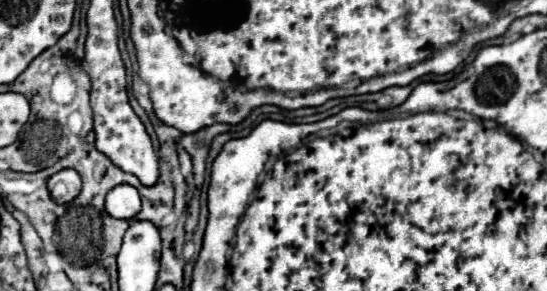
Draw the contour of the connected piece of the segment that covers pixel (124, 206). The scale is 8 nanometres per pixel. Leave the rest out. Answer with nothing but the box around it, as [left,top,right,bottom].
[105,184,141,220]

